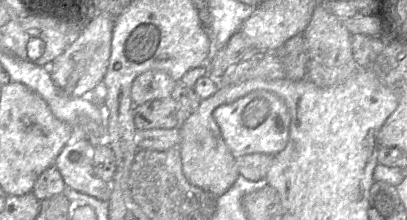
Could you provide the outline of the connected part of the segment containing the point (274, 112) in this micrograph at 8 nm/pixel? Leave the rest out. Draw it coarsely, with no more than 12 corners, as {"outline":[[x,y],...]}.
{"outline":[[250,92],[213,117],[235,158],[275,155],[291,118],[278,95]]}

